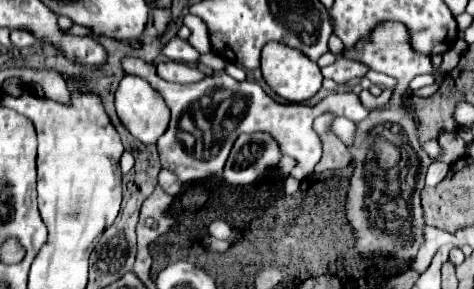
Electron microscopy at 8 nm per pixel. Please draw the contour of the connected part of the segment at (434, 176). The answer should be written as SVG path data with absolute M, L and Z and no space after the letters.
M436 161L436 163L428 169L428 175L426 175L426 185L438 185L438 183L446 177L448 169L450 169L450 167L448 167L446 163Z

